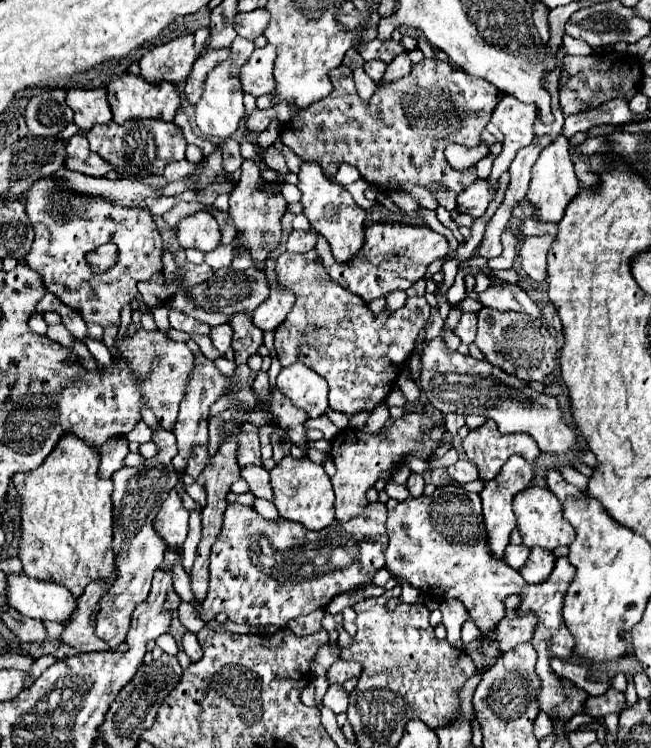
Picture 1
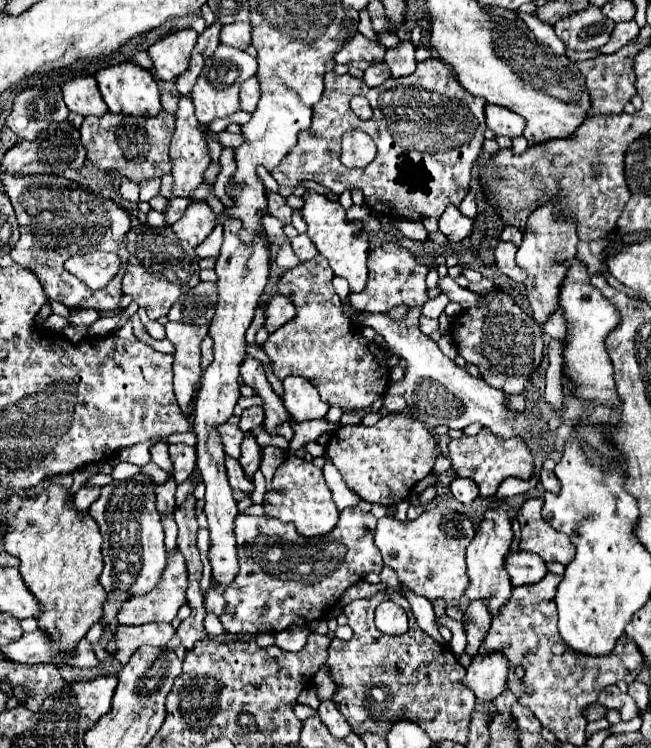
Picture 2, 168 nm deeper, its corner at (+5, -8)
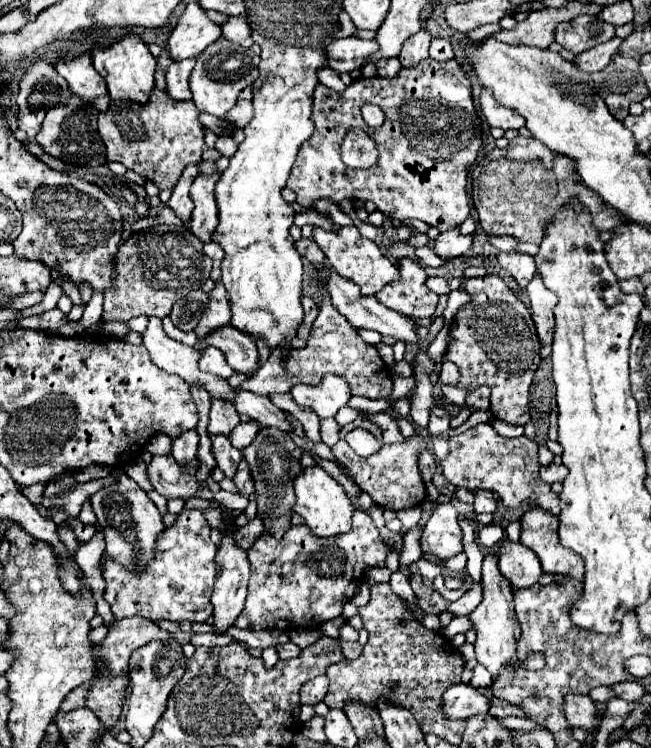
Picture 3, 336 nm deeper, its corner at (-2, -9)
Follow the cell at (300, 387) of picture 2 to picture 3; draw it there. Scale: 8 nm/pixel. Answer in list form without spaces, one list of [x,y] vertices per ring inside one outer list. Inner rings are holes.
[[[326,374],[320,384],[296,384],[290,390],[294,402],[302,408],[310,408],[318,418],[332,418],[350,400],[350,390],[344,378]]]

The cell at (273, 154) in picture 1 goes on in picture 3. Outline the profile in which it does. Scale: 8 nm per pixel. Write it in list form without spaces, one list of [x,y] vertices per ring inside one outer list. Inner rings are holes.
[[[426,58],[426,62],[420,62],[414,68],[402,68],[402,72],[392,78],[358,78],[352,80],[344,92],[334,92],[322,84],[316,86],[314,92],[314,110],[312,110],[312,122],[316,126],[312,138],[300,146],[298,158],[290,170],[286,186],[296,194],[296,202],[302,208],[312,208],[312,202],[316,198],[330,198],[332,202],[340,202],[344,198],[350,200],[372,200],[380,212],[384,212],[388,218],[394,220],[424,220],[426,224],[438,228],[440,232],[462,224],[468,214],[468,170],[474,164],[484,132],[482,132],[482,120],[474,108],[472,102],[472,86],[462,70],[462,66],[456,60],[436,62],[432,58]],[[366,102],[374,102],[382,108],[386,114],[386,120],[380,128],[368,128],[362,120],[360,106]],[[348,128],[360,128],[366,134],[372,136],[372,140],[378,146],[380,158],[374,168],[368,170],[352,170],[344,166],[340,160],[340,144],[344,140],[344,134]]]

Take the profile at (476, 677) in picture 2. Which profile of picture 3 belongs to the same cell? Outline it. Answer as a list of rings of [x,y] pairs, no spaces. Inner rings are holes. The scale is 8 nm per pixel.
[[[456,684],[446,690],[444,694],[444,714],[452,720],[456,718],[470,718],[476,714],[488,712],[492,706],[490,698],[486,698],[480,688],[472,684]]]

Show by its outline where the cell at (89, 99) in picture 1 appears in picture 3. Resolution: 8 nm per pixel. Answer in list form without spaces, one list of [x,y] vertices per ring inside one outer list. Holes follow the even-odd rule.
[[[80,56],[72,62],[58,62],[56,70],[60,76],[66,78],[70,92],[78,98],[84,98],[86,102],[92,102],[94,98],[108,94],[104,78],[100,78],[96,68],[92,66],[90,56]]]

